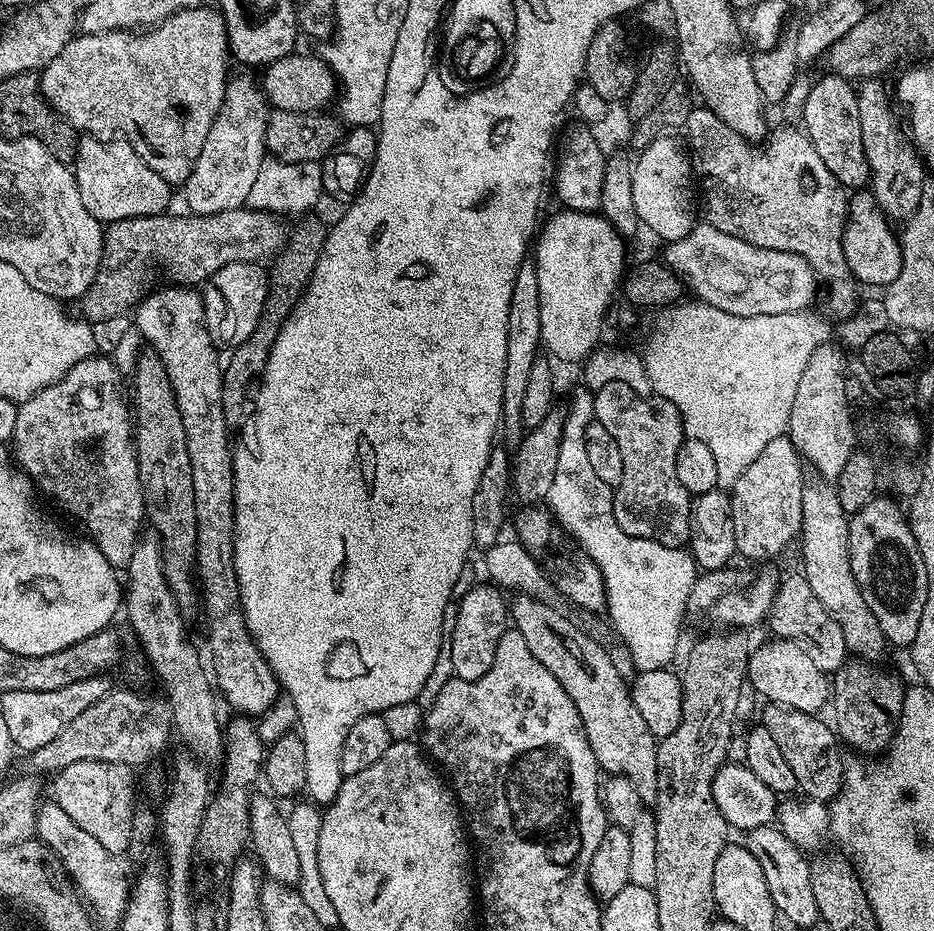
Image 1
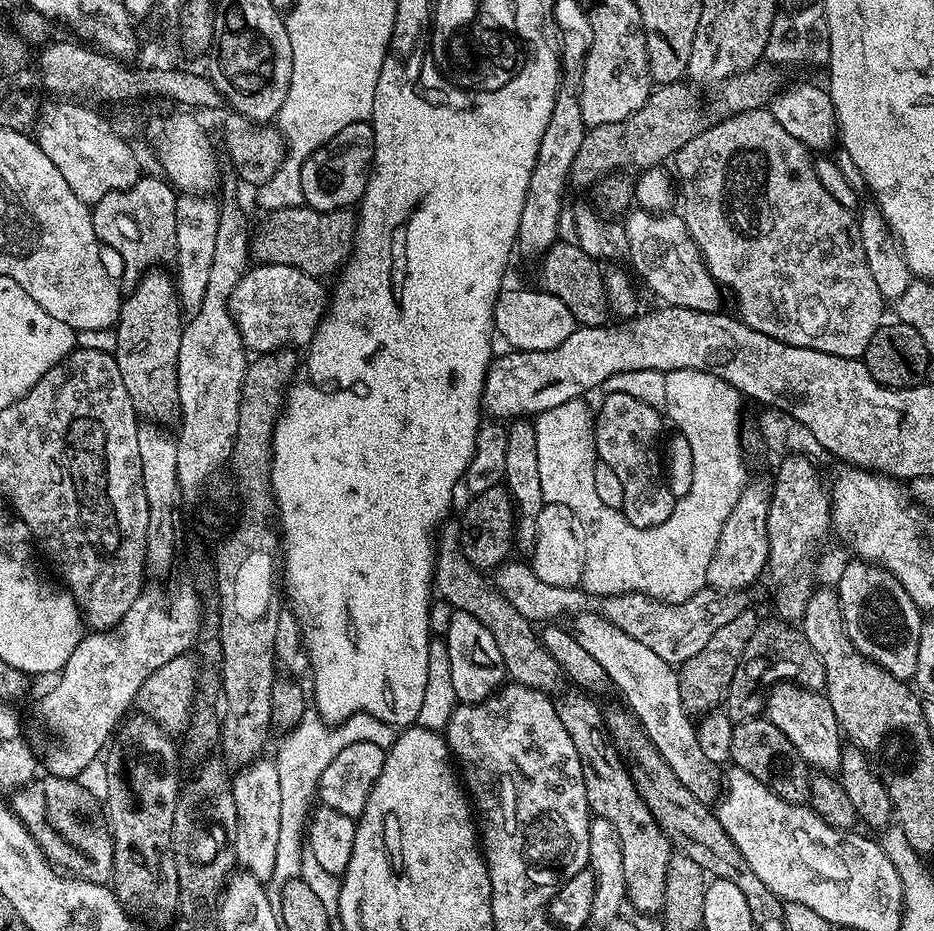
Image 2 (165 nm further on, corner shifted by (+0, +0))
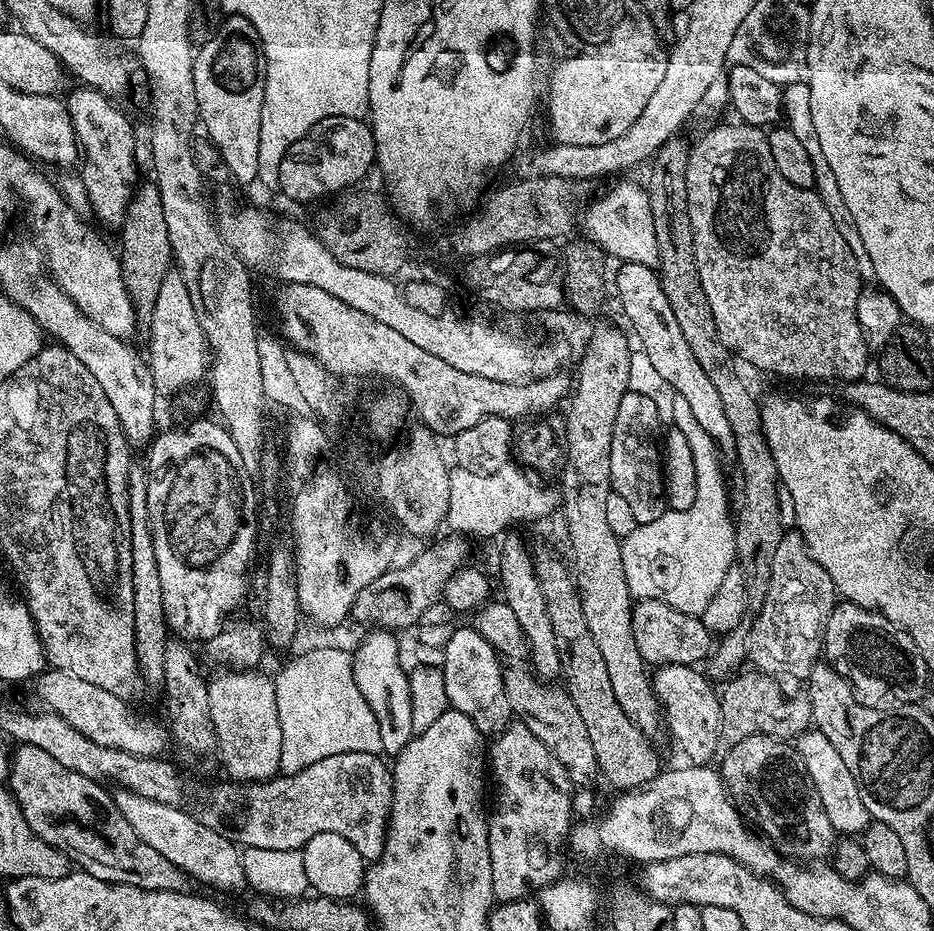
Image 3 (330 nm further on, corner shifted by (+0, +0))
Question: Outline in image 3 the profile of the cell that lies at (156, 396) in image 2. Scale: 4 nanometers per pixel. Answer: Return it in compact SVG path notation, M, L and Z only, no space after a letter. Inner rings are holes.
M155 182L141 183L132 193L132 201L126 210L119 232L120 269L136 311L137 321L151 321L154 304L158 302L158 290L162 286L162 278L166 278L166 274L174 264L170 234L166 234L166 214L162 210L162 194Z

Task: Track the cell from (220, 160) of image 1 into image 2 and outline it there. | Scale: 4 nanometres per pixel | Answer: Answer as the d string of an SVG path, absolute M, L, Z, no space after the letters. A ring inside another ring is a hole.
M184 194L176 202L176 259L174 283L180 307L193 314L202 305L206 286L209 285L210 266L213 265L214 238L218 231L220 205L204 194Z

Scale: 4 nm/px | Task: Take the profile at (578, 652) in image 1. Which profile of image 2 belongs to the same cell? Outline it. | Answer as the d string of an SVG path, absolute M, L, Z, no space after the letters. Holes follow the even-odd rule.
M573 691L573 696L568 696L564 701L559 701L558 711L562 718L562 726L566 726L566 734L570 734L570 742L574 742L574 750L578 750L578 758L582 762L582 774L586 782L586 798L589 809L596 816L606 818L610 826L618 834L618 842L622 846L622 870L628 891L626 900L629 905L640 911L640 914L660 914L664 911L666 898L666 870L670 866L674 855L674 845L668 835L660 829L660 824L650 814L646 802L638 794L634 782L630 778L623 760L612 747L607 732L604 731L604 714L601 705L596 705L591 700L591 695L583 691Z

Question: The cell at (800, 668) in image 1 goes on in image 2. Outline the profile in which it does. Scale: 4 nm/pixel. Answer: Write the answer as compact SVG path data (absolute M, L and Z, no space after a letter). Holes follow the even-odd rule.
M776 682L772 689L767 689L766 719L774 726L778 726L778 730L782 730L786 738L790 738L794 750L798 750L805 764L824 774L835 773L840 767L842 733L827 695L803 684L780 683L784 682Z

